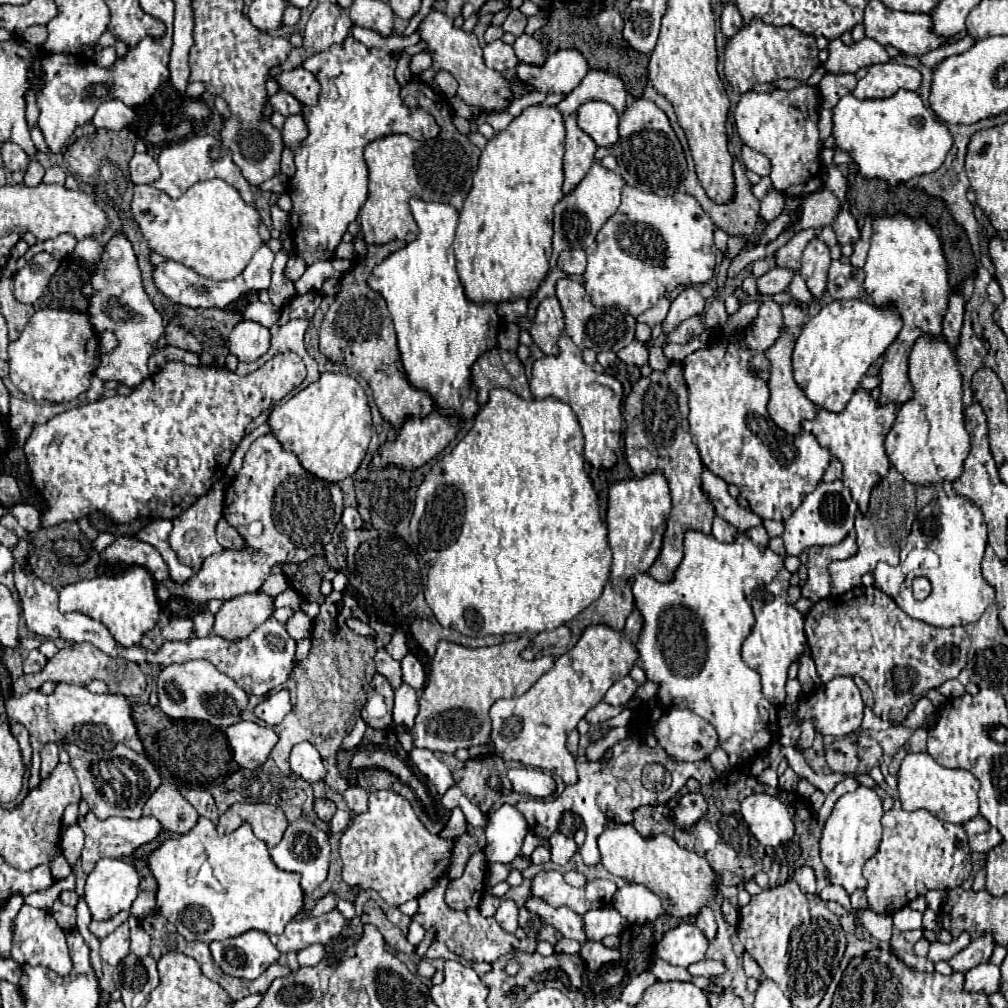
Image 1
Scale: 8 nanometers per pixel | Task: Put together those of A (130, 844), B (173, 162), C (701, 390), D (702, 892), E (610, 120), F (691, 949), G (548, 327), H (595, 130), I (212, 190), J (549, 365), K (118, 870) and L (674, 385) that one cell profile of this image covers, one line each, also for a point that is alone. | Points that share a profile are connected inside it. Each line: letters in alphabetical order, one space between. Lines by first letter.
A
B
C
D
E H
F
G
I
J
K
L

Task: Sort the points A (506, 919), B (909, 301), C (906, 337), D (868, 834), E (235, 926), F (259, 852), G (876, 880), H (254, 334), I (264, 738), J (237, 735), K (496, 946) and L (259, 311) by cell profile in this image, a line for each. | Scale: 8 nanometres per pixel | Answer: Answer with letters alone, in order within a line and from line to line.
A
B C
D
E F
G
H
I J
K
L

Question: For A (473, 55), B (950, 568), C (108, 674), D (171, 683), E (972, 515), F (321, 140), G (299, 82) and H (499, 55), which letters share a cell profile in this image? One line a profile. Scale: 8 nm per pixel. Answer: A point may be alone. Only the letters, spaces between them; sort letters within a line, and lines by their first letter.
A
B E
C
D
F
G
H

